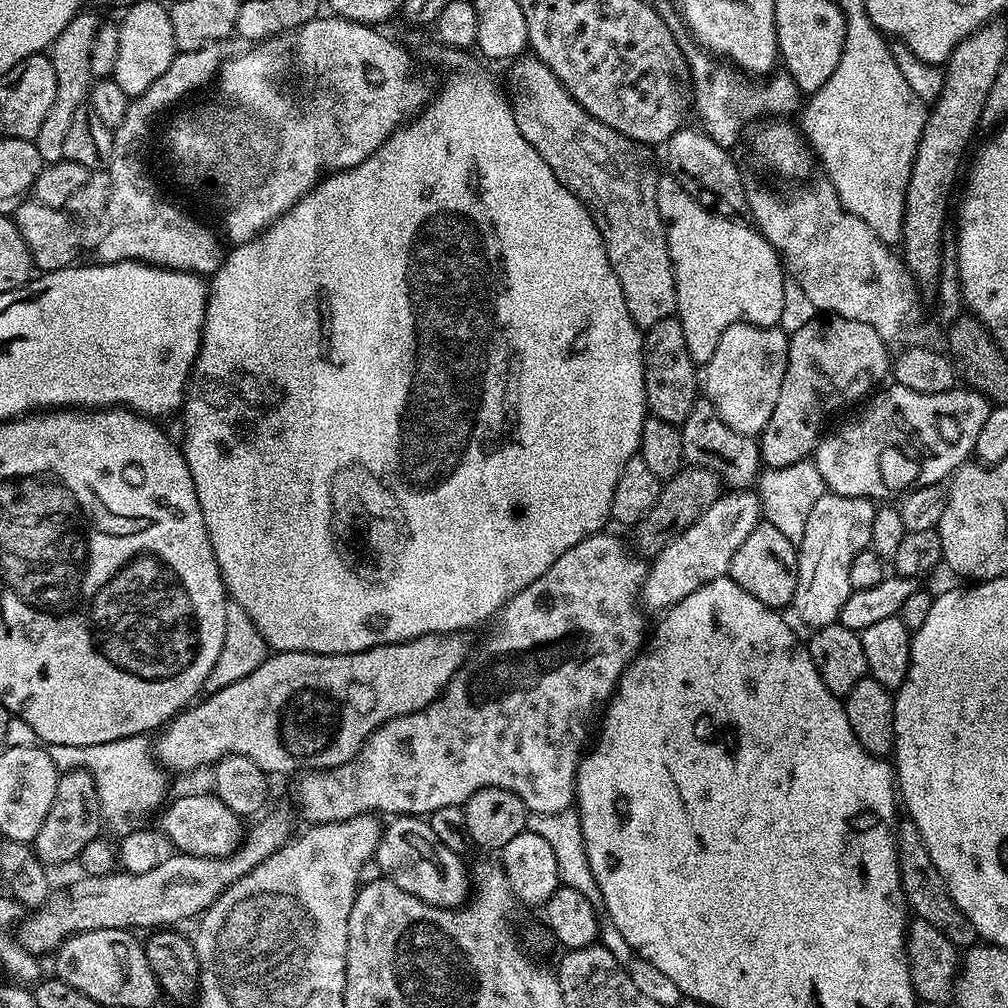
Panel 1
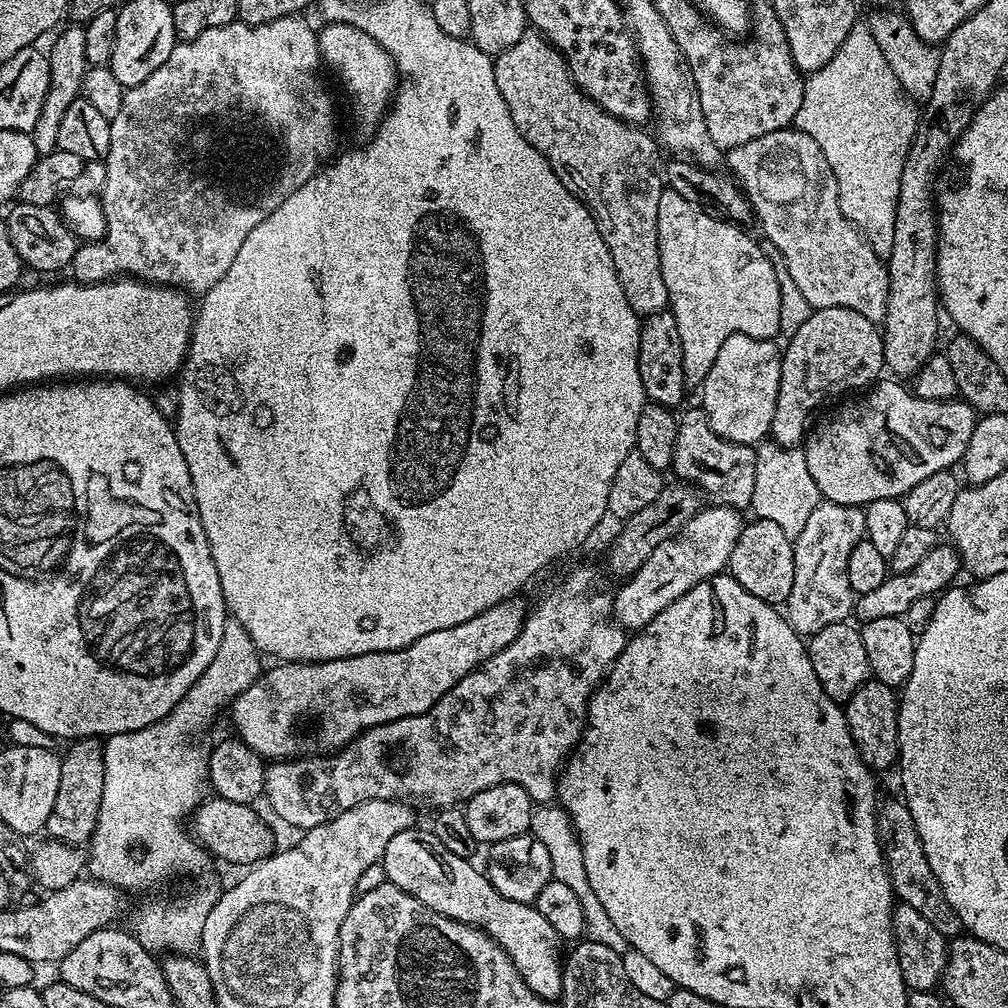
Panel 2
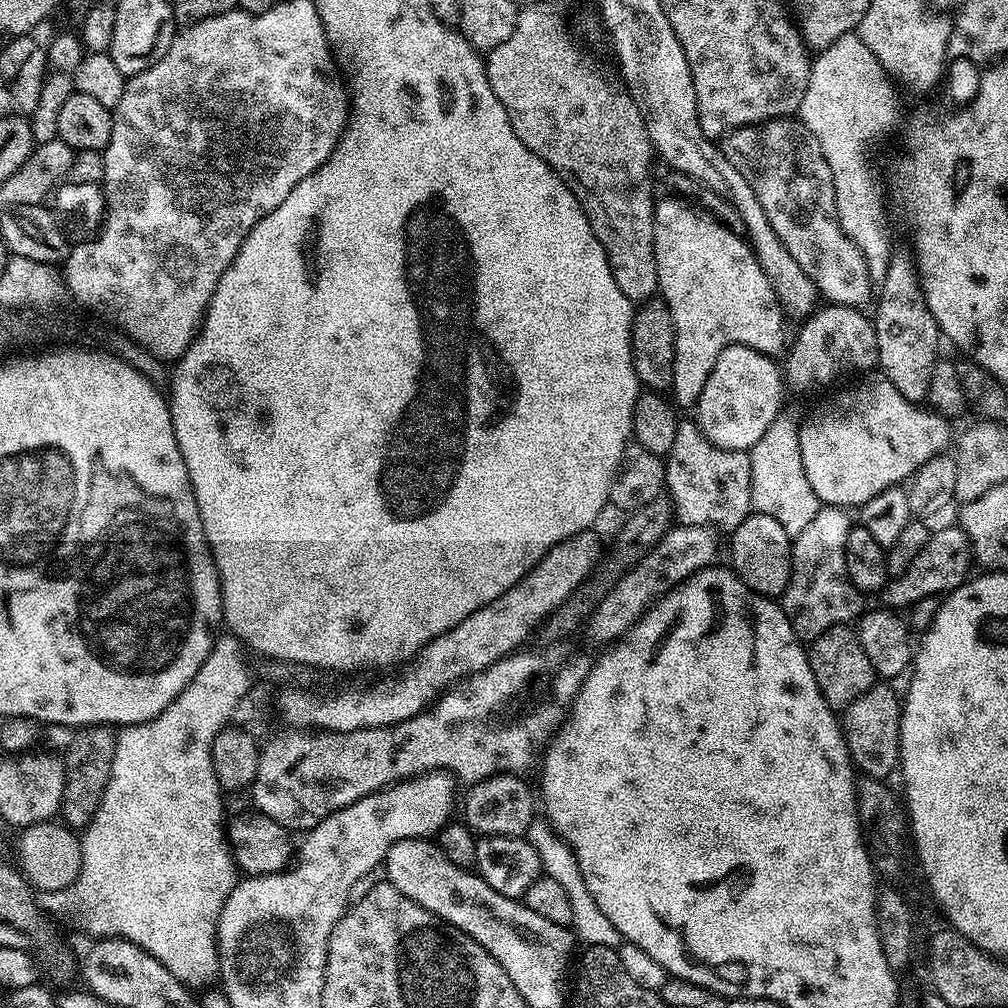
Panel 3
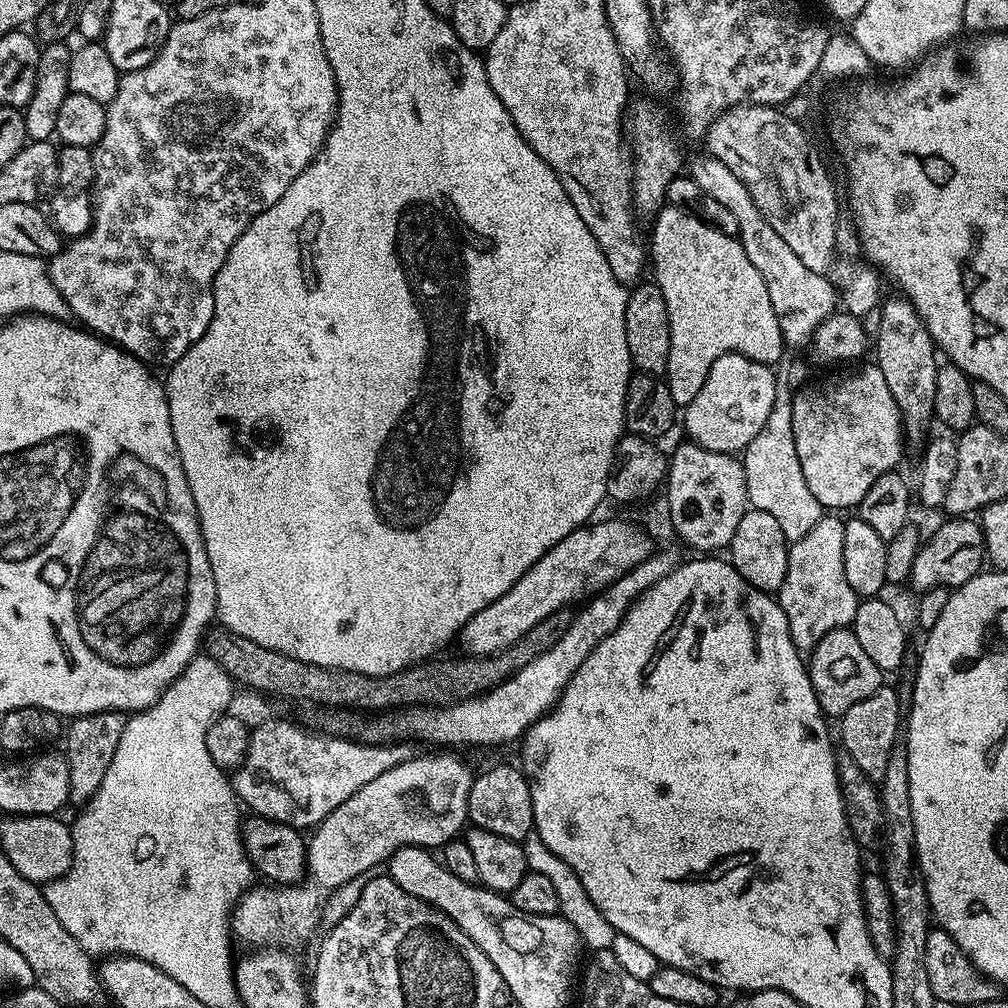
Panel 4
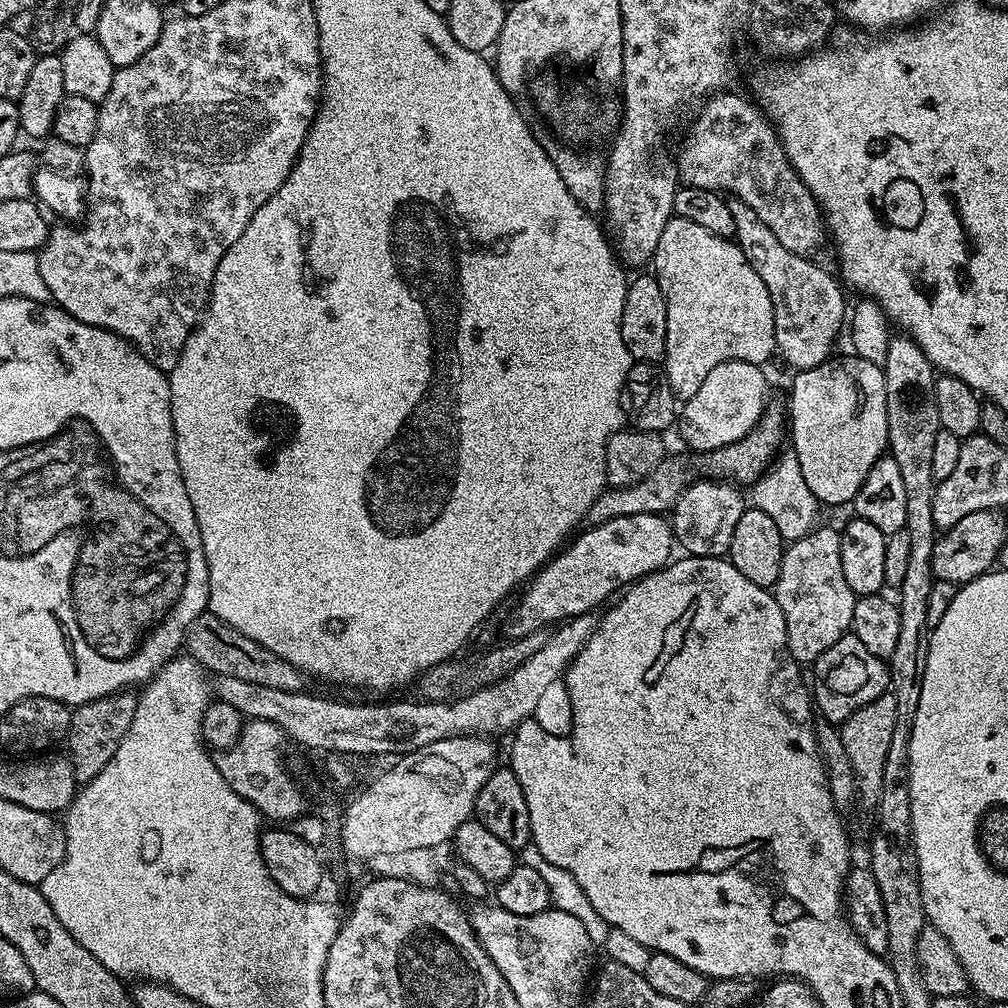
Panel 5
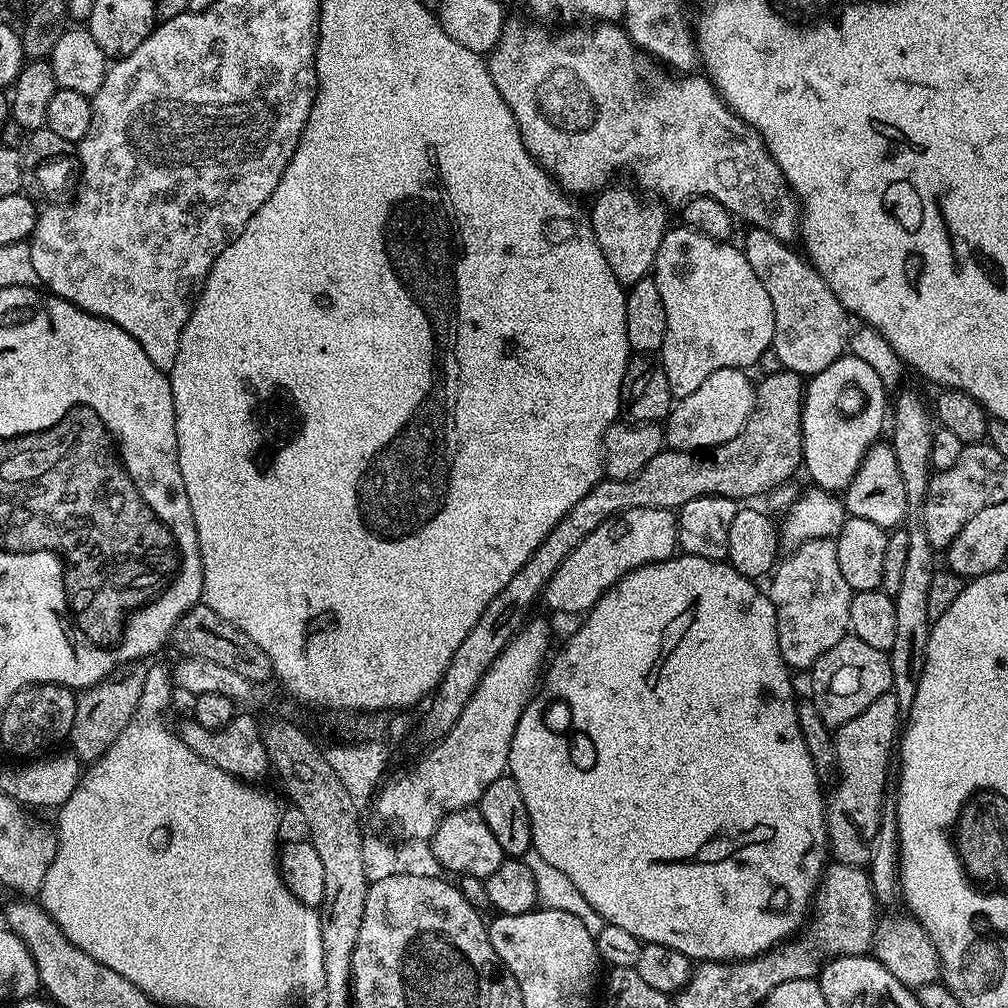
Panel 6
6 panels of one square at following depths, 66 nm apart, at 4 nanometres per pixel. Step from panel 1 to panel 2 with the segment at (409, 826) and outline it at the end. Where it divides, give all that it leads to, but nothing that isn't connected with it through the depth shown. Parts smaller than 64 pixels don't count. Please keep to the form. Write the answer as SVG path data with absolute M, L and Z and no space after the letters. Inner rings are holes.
M413 826L394 834L387 843L382 863L387 881L422 902L428 909L451 920L474 925L488 936L514 962L530 990L544 1000L555 1001L563 993L562 941L554 926L546 921L535 905L502 898L489 882L487 873L443 846L429 829Z

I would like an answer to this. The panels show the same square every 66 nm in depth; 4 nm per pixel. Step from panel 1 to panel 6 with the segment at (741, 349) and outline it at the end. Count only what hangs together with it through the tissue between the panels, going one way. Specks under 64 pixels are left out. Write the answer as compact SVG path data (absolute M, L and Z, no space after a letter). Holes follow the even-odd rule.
M742 368L714 370L714 374L694 390L694 394L677 399L666 421L667 447L682 452L698 452L730 442L730 438L746 426L746 418L750 418L754 406L756 384L748 375Z

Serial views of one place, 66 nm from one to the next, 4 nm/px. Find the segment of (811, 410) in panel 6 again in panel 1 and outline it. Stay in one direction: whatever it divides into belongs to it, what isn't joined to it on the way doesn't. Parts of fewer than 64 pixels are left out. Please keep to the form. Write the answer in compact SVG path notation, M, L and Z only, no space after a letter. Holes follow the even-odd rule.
M895 382L889 385L869 395L863 405L865 408L853 420L846 421L832 433L821 435L814 463L827 491L850 498L888 502L891 496L899 498L915 487L947 481L975 453L978 434L982 426L986 426L986 418L993 409L985 396L967 386L957 386L942 394L918 394L918 390L906 390L906 386Z

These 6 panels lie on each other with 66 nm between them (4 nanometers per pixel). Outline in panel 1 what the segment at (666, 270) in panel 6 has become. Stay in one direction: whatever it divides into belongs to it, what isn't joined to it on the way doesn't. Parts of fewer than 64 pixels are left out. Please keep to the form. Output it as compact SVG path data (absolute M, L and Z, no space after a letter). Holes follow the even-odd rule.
M667 174L661 175L658 182L658 214L664 223L666 246L668 247L670 262L674 270L674 282L676 283L676 311L674 315L682 326L682 334L686 334L686 350L697 366L703 366L710 362L710 358L714 354L714 346L718 346L718 338L722 338L722 334L730 326L735 324L753 324L759 328L775 328L781 323L780 319L784 316L784 276L786 280L786 268L780 259L779 252L772 247L772 243L766 237L760 235L755 227L749 226L747 228L744 222L741 222L739 219L731 216L719 216L712 209L704 208L695 196L690 195L686 190L682 190L682 186L676 179Z

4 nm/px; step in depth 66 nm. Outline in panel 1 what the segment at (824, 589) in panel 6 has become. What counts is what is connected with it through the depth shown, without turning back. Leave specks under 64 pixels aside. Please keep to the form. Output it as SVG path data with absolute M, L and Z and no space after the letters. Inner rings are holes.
M825 491L824 496L814 503L813 510L806 520L805 533L798 545L796 557L798 558L798 586L794 590L794 598L790 605L791 611L796 611L796 616L804 624L809 624L809 629L815 630L827 624L837 623L842 614L842 606L846 606L846 598L852 593L850 586L850 562L859 552L865 551L871 545L870 530L874 526L874 514L877 505L866 498L850 498L839 496L830 491Z

